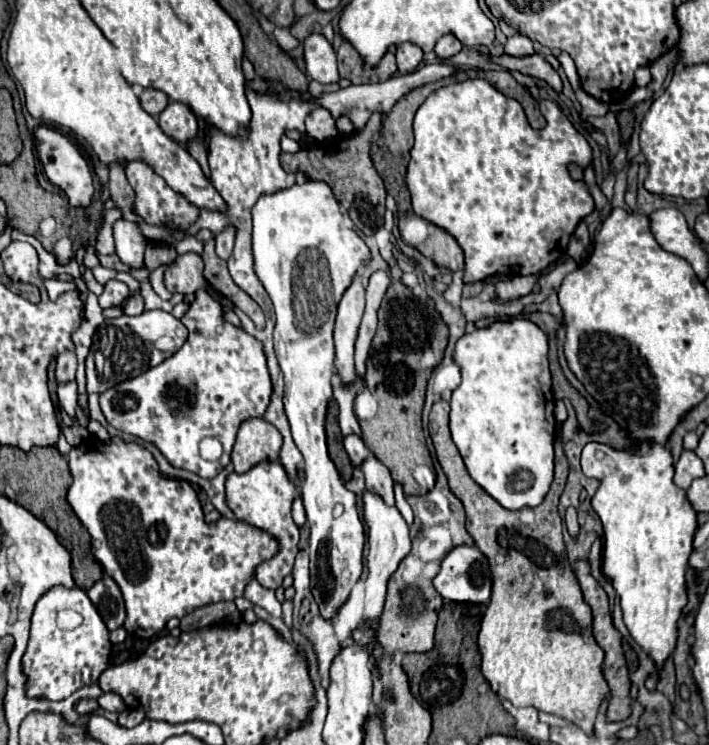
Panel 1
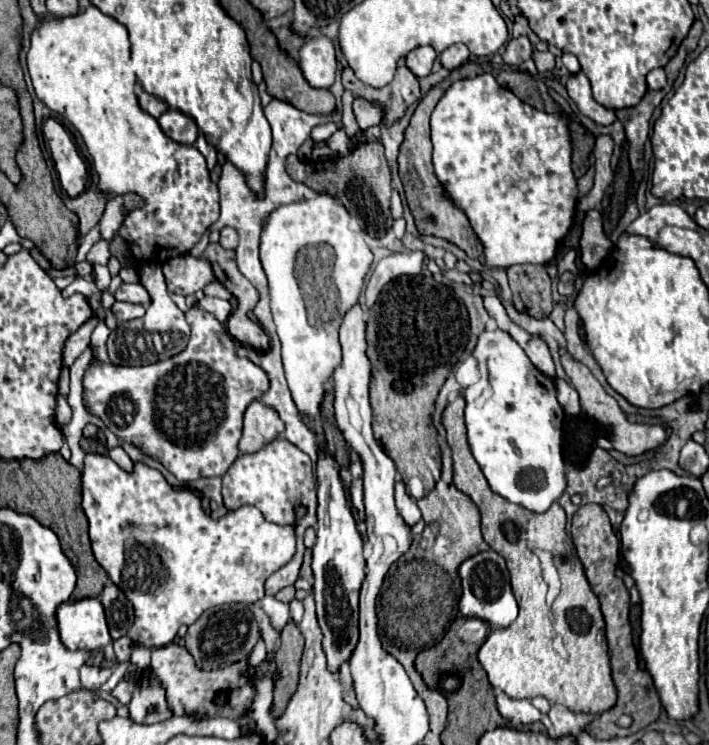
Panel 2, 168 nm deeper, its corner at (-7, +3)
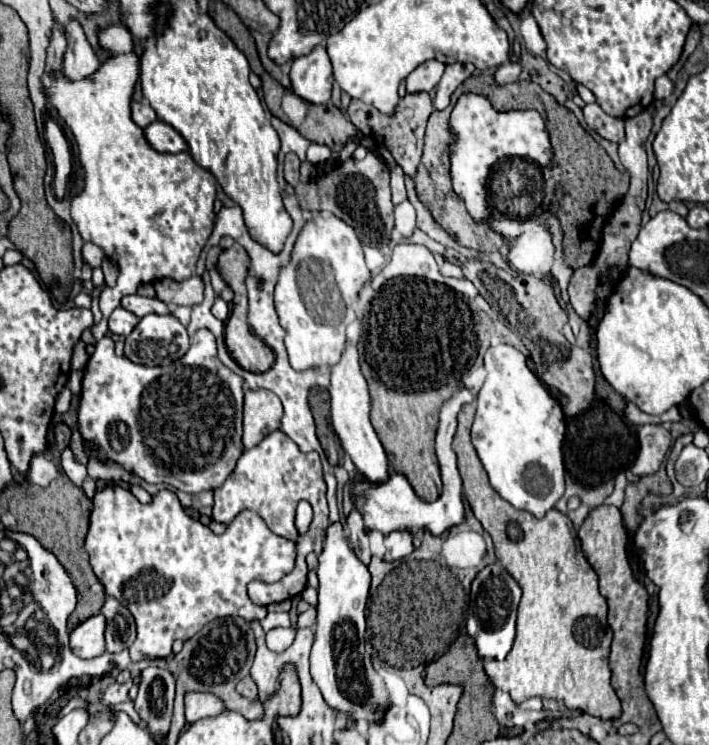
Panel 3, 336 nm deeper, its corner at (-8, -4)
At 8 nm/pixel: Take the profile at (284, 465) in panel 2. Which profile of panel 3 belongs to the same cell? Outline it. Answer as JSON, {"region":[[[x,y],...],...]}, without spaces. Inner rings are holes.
{"region":[[[273,431],[267,435],[259,445],[253,449],[245,449],[243,455],[237,461],[237,467],[227,477],[227,481],[215,489],[215,505],[213,505],[213,519],[219,523],[231,523],[241,511],[251,509],[261,515],[261,519],[267,523],[267,527],[281,535],[297,541],[297,565],[295,569],[285,575],[277,583],[263,583],[263,581],[251,581],[249,583],[249,597],[257,605],[269,605],[277,601],[285,601],[301,593],[307,585],[307,565],[305,557],[309,551],[321,551],[325,527],[329,525],[329,511],[327,511],[327,499],[325,499],[325,481],[321,473],[321,461],[315,451],[301,453],[299,447],[281,431]],[[301,499],[307,499],[313,507],[313,523],[305,535],[299,535],[293,521],[295,521],[295,507]]]}

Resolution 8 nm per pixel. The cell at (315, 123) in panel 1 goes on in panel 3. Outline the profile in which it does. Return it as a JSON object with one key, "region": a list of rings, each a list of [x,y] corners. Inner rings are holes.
{"region":[[[311,143],[309,149],[307,149],[307,159],[311,163],[321,163],[321,161],[327,161],[331,157],[331,149],[327,145],[321,145],[321,143]]]}

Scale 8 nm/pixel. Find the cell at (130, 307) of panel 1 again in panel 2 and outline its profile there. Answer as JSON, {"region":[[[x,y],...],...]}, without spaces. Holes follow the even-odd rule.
{"region":[[[114,302],[114,304],[112,304],[112,314],[116,316],[118,322],[142,318],[144,312],[146,312],[146,310],[144,310],[144,306],[140,306],[140,304],[130,304],[130,302]]]}

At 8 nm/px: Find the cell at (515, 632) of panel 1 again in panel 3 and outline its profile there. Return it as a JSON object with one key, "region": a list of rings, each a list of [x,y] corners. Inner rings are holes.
{"region":[[[467,403],[459,411],[459,425],[453,439],[463,493],[483,529],[491,535],[497,559],[523,589],[515,643],[503,661],[487,661],[485,673],[495,689],[511,695],[515,705],[521,705],[529,697],[547,697],[599,719],[617,719],[621,715],[621,703],[609,683],[611,669],[607,659],[611,629],[607,623],[607,603],[599,593],[595,571],[583,557],[571,532],[572,521],[559,511],[547,511],[543,519],[535,519],[531,513],[515,509],[495,493],[471,445],[469,427],[473,415],[475,403]],[[557,570],[558,577],[559,573],[565,575],[563,585],[557,583]]]}

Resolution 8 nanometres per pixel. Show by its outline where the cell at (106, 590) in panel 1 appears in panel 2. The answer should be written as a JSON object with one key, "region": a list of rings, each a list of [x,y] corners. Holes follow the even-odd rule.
{"region":[[[108,582],[100,594],[100,602],[106,610],[106,620],[112,640],[126,636],[130,626],[134,624],[134,610],[124,592],[116,584]]]}

